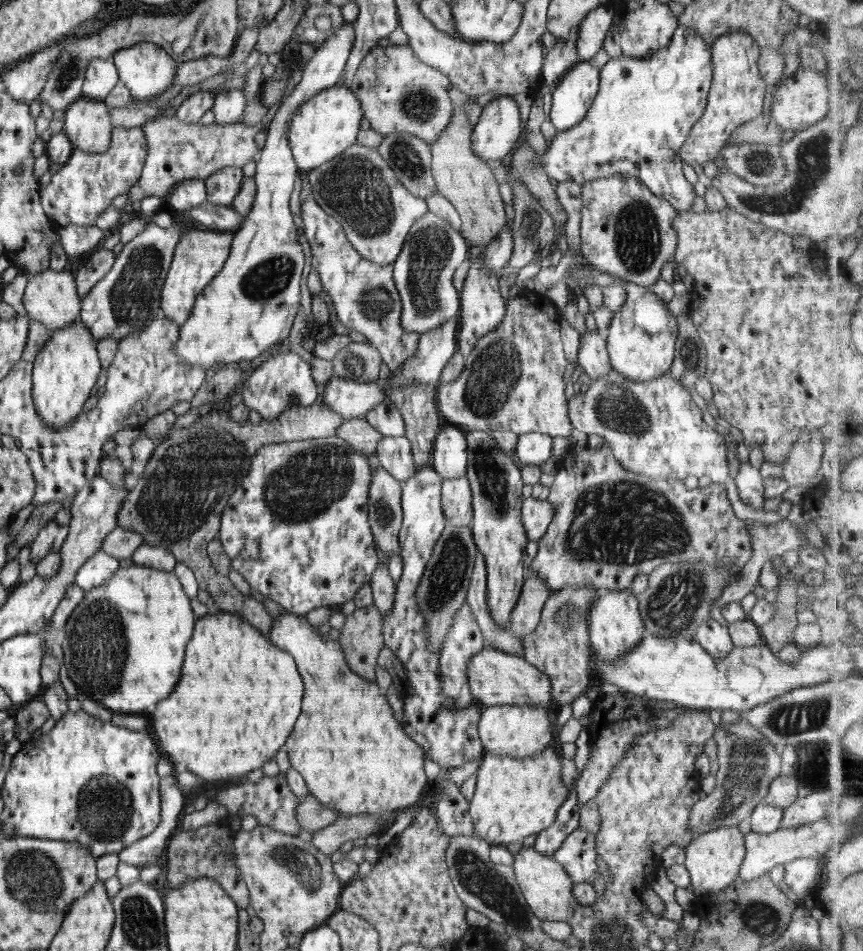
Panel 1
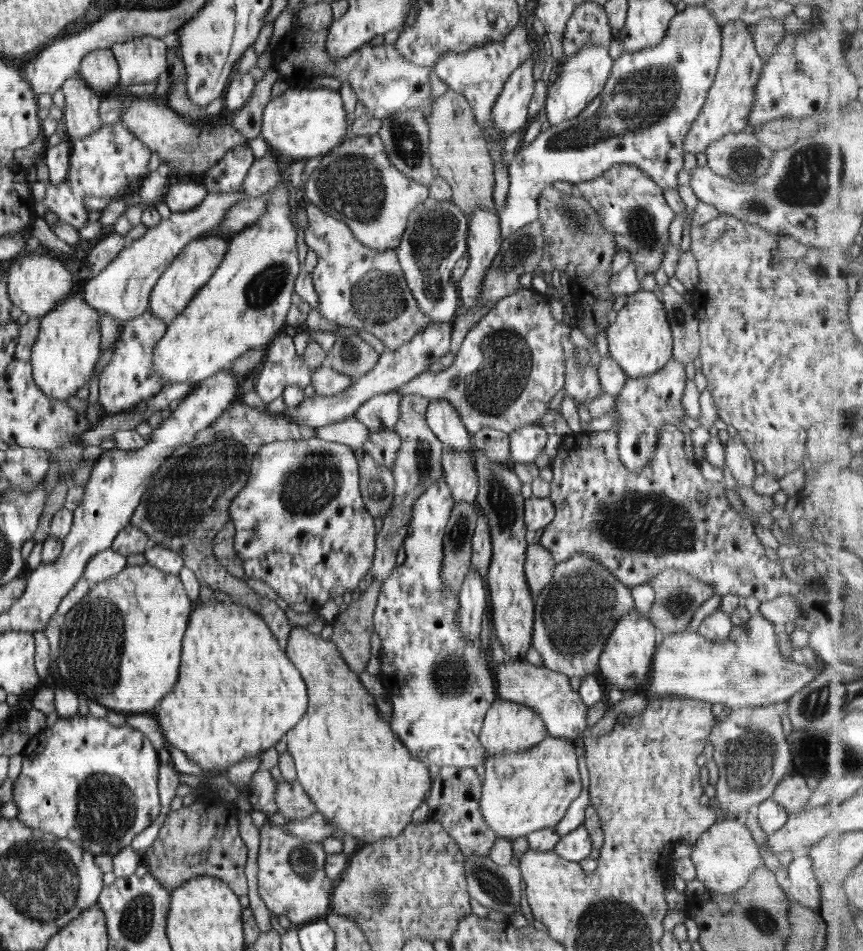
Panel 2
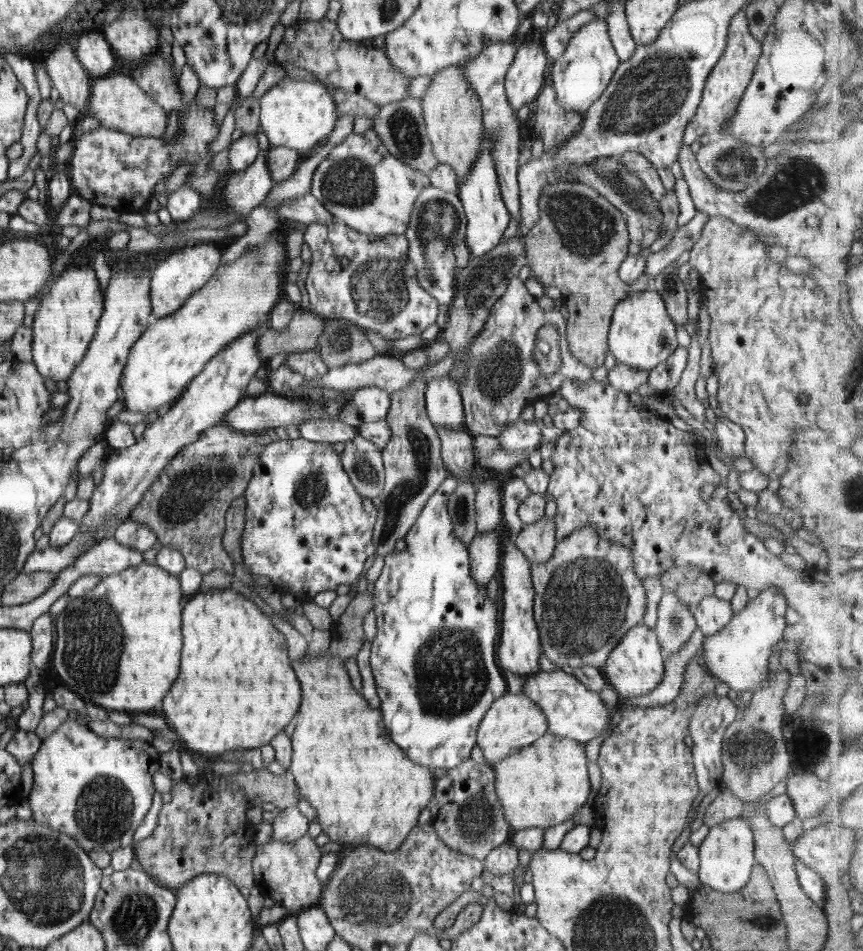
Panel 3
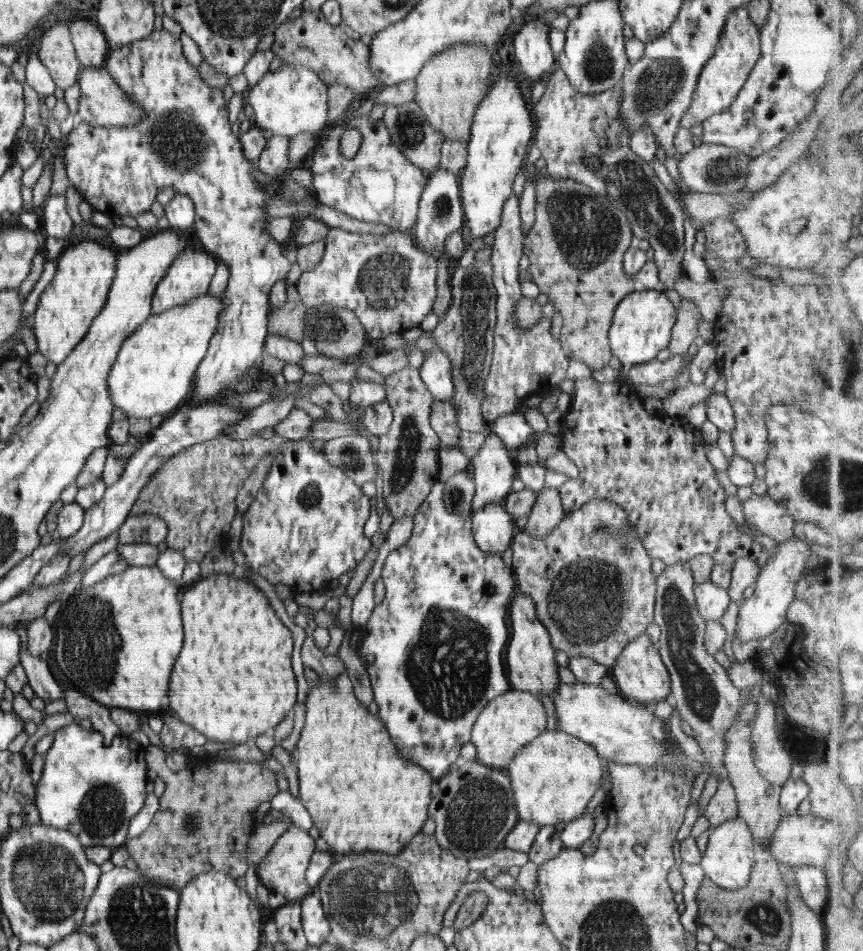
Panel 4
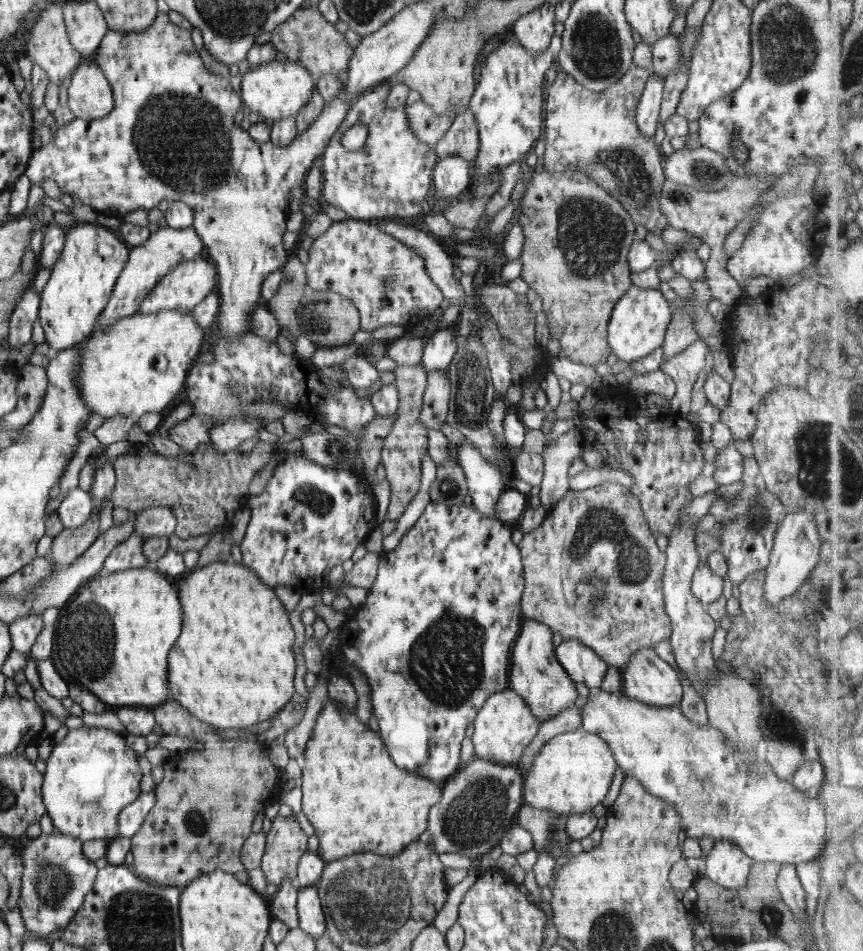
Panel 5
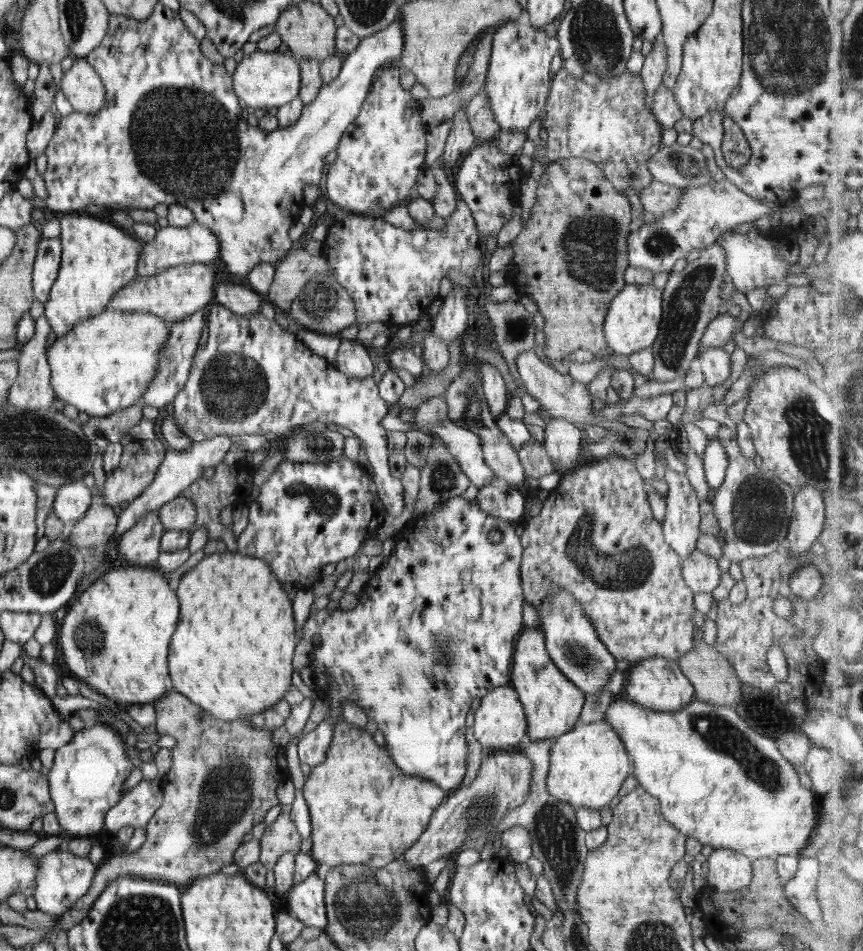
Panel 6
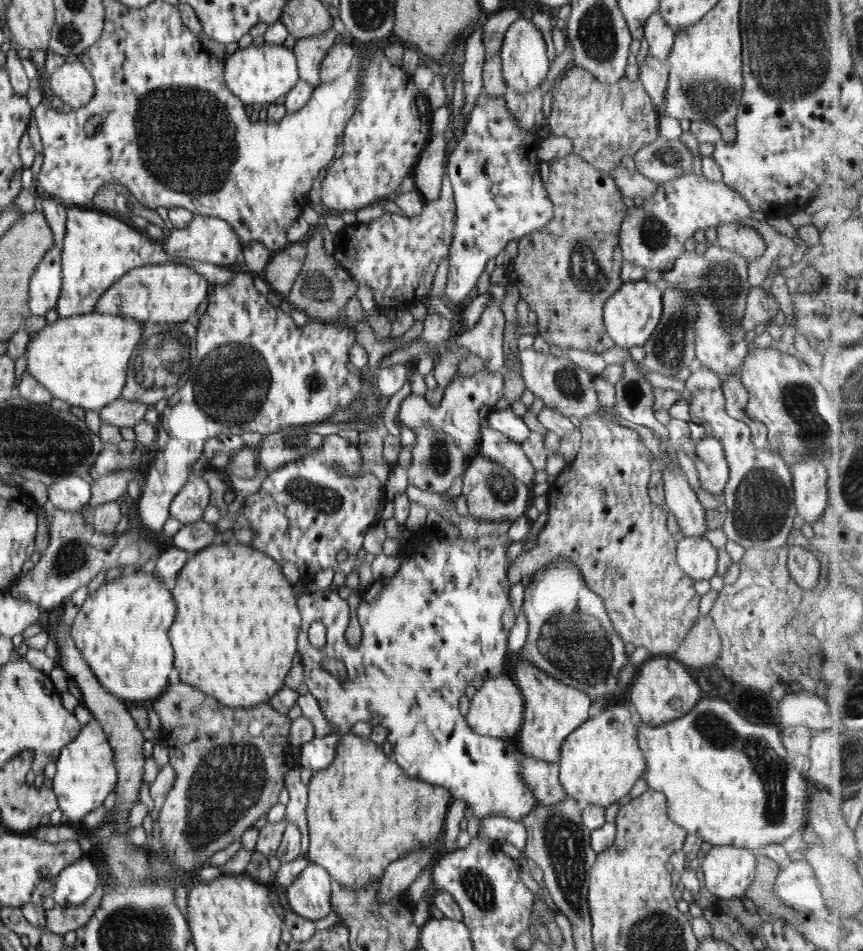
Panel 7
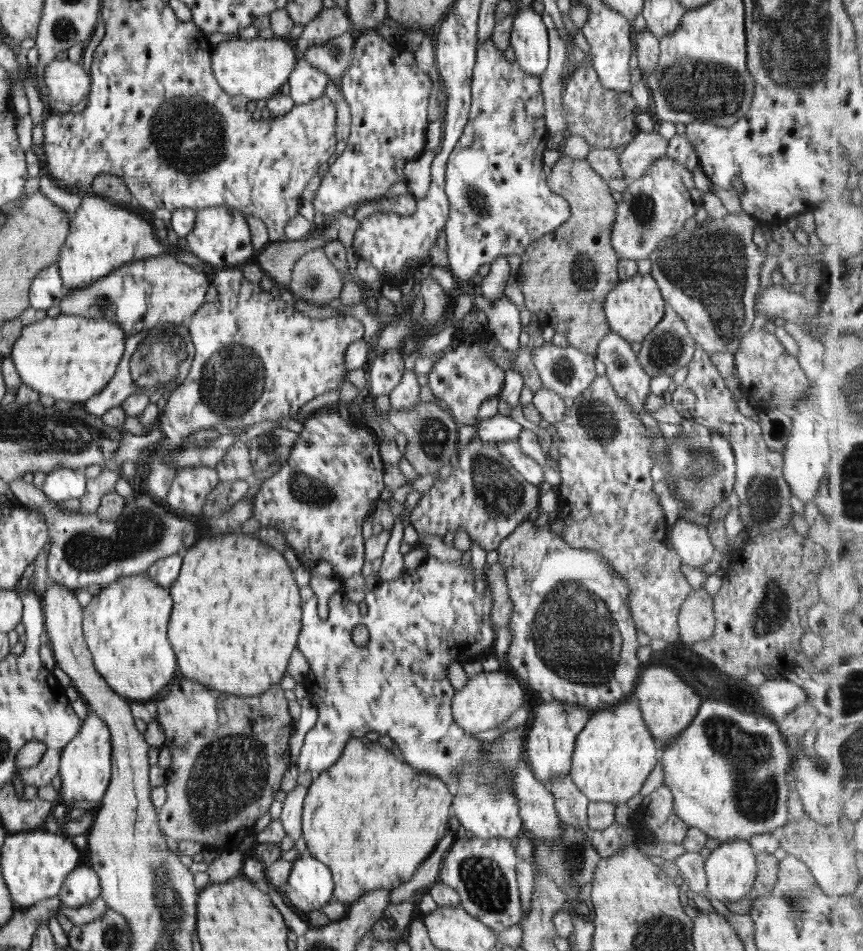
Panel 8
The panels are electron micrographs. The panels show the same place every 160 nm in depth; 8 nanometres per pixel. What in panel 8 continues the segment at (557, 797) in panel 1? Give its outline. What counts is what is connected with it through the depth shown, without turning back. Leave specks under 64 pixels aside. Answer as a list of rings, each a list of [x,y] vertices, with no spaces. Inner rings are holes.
[[[620,704],[592,715],[576,737],[569,776],[589,802],[620,805],[636,796],[658,764],[658,741],[648,730],[638,704]]]

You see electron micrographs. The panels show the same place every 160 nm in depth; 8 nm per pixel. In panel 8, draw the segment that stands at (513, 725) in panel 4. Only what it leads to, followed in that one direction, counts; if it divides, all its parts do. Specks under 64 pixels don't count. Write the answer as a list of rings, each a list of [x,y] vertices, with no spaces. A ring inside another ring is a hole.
[[[483,671],[474,678],[468,678],[462,690],[454,692],[452,716],[468,733],[484,732],[500,726],[527,701],[528,698],[517,680],[508,678],[500,671],[492,673]]]

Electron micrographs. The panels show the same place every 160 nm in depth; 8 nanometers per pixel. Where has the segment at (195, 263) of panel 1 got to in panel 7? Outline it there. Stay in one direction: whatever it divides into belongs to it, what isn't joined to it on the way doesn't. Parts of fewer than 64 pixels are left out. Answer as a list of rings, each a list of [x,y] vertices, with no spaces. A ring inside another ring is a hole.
[[[166,262],[146,265],[124,273],[100,297],[94,312],[134,319],[142,324],[186,322],[197,313],[211,288],[212,285],[201,274],[186,264]]]

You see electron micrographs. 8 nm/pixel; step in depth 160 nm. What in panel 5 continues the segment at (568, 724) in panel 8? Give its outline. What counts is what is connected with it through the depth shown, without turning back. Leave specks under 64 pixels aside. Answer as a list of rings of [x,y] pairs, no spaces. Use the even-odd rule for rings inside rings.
[[[522,617],[521,632],[511,651],[511,667],[509,668],[509,688],[523,698],[532,716],[536,716],[540,724],[545,720],[558,716],[566,708],[573,707],[578,698],[575,683],[569,678],[564,668],[558,663],[554,650],[553,632],[544,623]]]

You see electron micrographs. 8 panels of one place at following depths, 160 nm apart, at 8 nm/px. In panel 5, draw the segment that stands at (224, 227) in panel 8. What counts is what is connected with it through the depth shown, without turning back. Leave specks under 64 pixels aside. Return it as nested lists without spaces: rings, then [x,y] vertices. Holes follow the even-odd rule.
[[[193,226],[184,229],[159,228],[155,234],[151,234],[146,239],[146,242],[139,246],[130,247],[125,268],[119,274],[112,296],[100,313],[95,329],[105,328],[111,322],[116,322],[125,316],[132,316],[139,312],[144,297],[154,289],[156,284],[160,283],[160,280],[163,280],[171,269],[184,261],[201,258],[200,254],[204,248],[202,239],[196,234]]]

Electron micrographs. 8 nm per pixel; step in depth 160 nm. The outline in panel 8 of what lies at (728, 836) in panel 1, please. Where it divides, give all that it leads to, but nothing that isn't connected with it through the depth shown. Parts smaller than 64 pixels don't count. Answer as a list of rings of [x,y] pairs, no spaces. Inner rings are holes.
[[[748,841],[721,843],[705,859],[704,870],[710,894],[724,903],[736,902],[753,887],[756,852]]]

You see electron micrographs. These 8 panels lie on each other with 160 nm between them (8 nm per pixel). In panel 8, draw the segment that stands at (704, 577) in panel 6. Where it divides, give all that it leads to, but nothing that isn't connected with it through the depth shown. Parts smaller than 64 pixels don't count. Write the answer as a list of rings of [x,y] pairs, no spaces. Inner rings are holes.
[[[677,520],[670,531],[670,540],[681,562],[696,569],[701,569],[715,554],[707,528],[696,523]]]

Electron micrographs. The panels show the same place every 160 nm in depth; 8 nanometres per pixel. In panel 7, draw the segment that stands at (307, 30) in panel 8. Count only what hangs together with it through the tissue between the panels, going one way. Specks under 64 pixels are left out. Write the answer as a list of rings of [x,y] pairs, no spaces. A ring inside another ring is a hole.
[[[334,28],[316,36],[297,39],[293,53],[297,60],[299,78],[310,86],[317,87],[321,83],[319,77],[321,62],[337,40],[339,35]]]

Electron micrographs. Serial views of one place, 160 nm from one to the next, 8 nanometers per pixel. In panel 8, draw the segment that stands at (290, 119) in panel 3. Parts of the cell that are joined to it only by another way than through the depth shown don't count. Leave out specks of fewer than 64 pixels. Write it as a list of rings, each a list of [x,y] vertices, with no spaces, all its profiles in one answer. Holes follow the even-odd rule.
[[[287,38],[251,40],[230,39],[213,47],[211,65],[220,88],[230,96],[245,96],[248,100],[272,98],[289,81],[297,63],[296,54]]]

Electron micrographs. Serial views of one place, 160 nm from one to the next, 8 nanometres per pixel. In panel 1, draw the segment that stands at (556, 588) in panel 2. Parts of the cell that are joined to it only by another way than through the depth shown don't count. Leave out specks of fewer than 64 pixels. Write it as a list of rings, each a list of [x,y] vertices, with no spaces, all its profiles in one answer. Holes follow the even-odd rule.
[[[585,584],[582,588],[579,586],[565,586],[557,592],[552,592],[552,595],[543,606],[540,622],[536,629],[523,638],[523,658],[544,673],[545,676],[548,676],[552,688],[552,697],[554,697],[558,706],[572,704],[576,698],[588,689],[587,684],[590,682],[593,670],[590,662],[593,660],[592,652],[594,652],[594,649],[590,641],[590,626],[587,621],[587,614],[591,602],[598,596],[598,592],[599,589],[594,588],[591,584]]]

